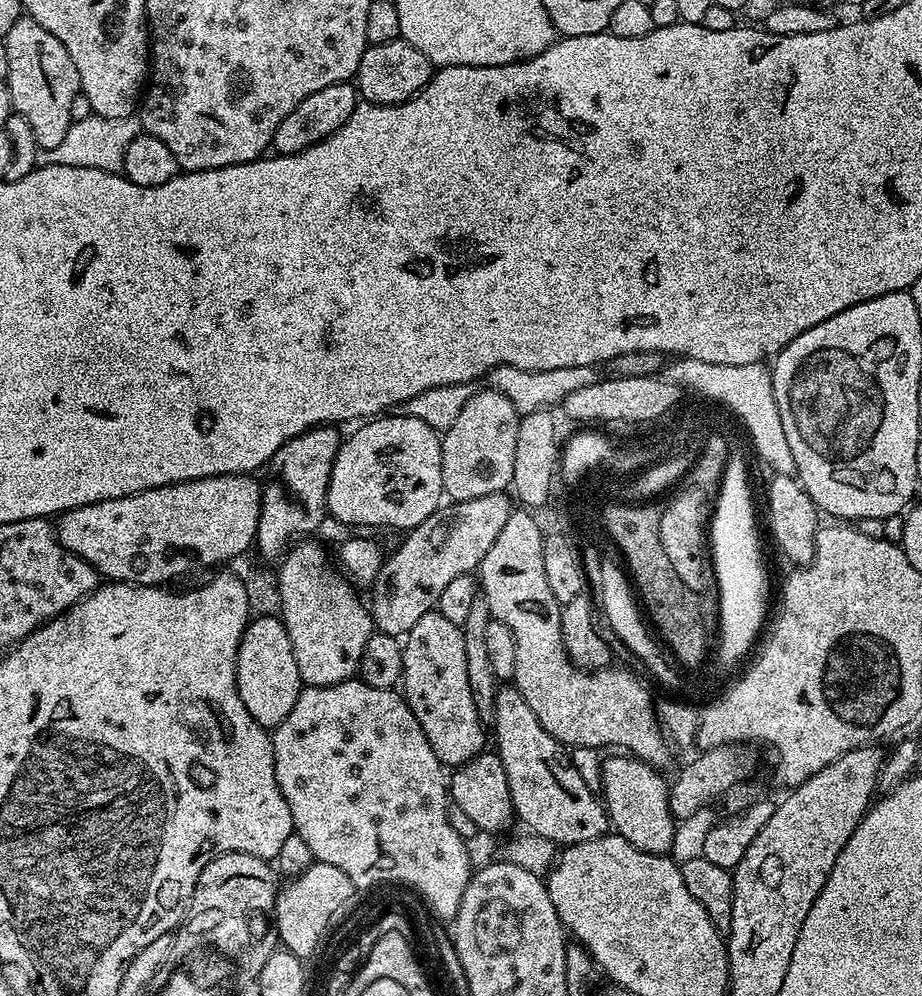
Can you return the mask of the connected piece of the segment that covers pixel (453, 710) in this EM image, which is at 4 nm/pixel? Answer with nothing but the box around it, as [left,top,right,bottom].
[402,610,486,766]

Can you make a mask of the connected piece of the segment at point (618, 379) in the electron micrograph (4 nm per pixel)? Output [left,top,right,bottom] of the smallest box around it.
[562,374,680,426]

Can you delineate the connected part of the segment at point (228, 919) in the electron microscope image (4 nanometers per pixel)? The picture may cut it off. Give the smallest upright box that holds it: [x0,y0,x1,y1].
[190,852,277,977]

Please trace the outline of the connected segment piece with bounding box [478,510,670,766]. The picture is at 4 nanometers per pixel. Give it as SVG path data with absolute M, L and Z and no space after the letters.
M514 510L510 514L510 518L506 518L506 526L502 526L502 534L498 534L498 539L494 542L494 546L490 546L490 550L486 554L486 558L482 558L478 569L478 584L482 589L482 595L489 604L491 619L502 622L502 626L507 626L510 634L514 634L514 674L512 680L522 694L522 698L526 698L527 704L530 705L530 710L534 710L535 717L538 722L542 722L542 726L551 734L554 739L560 741L565 746L576 748L612 748L608 750L623 750L625 753L631 754L635 759L644 760L647 764L653 766L661 766L668 760L668 748L670 749L669 741L666 739L664 732L661 729L660 721L657 717L657 709L652 704L652 696L644 689L644 684L636 676L631 676L628 670L620 666L609 666L606 668L598 668L595 670L585 670L576 667L568 657L568 651L564 649L562 642L562 622L560 621L561 605L554 598L554 594L550 590L550 585L546 582L546 570L542 566L542 546L544 545L545 533L540 532L540 524L532 516L533 513L528 510Z

